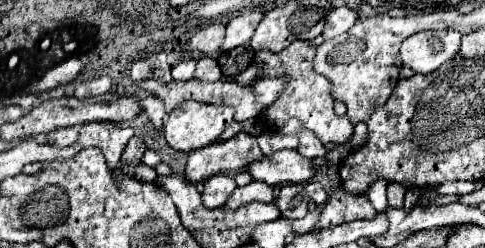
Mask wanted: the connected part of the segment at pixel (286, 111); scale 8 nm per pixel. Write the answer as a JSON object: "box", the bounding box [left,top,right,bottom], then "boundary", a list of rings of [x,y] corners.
{"box":[254,40,354,146],"boundary":[[[296,40],[294,44],[290,44],[288,48],[284,48],[278,54],[272,52],[258,52],[254,56],[254,62],[262,62],[264,70],[260,76],[288,76],[290,82],[286,86],[286,94],[282,94],[270,108],[266,108],[266,112],[262,112],[262,116],[272,124],[272,128],[280,128],[284,126],[284,122],[292,116],[296,116],[300,120],[300,124],[314,132],[322,144],[334,144],[334,146],[344,146],[344,144],[352,144],[354,138],[354,126],[348,120],[348,116],[336,116],[332,104],[332,96],[330,96],[330,82],[320,76],[318,72],[314,72],[312,68],[312,58],[314,58],[314,48],[308,42]]]}

